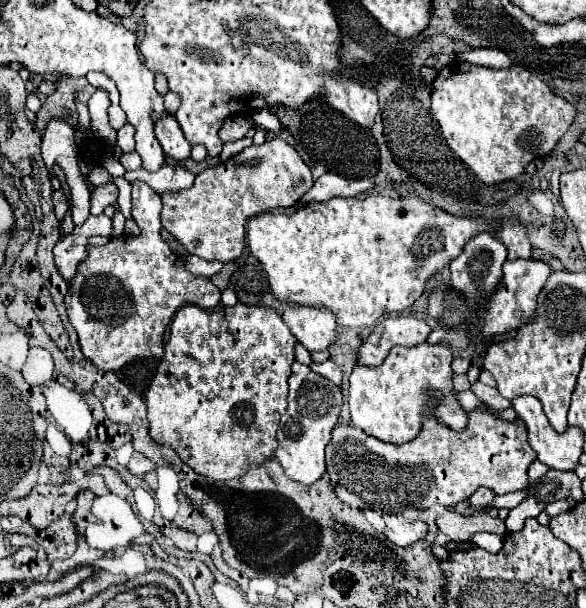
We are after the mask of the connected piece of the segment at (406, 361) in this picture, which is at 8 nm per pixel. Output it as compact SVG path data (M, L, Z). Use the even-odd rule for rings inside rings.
M421 343L411 349L393 347L381 367L355 365L349 387L351 423L365 429L365 433L389 443L405 443L415 439L421 431L424 415L429 414L455 431L464 429L468 417L457 397L453 395L451 361L453 351L449 347ZM434 390L440 391L443 398L436 409L430 409L428 392Z

